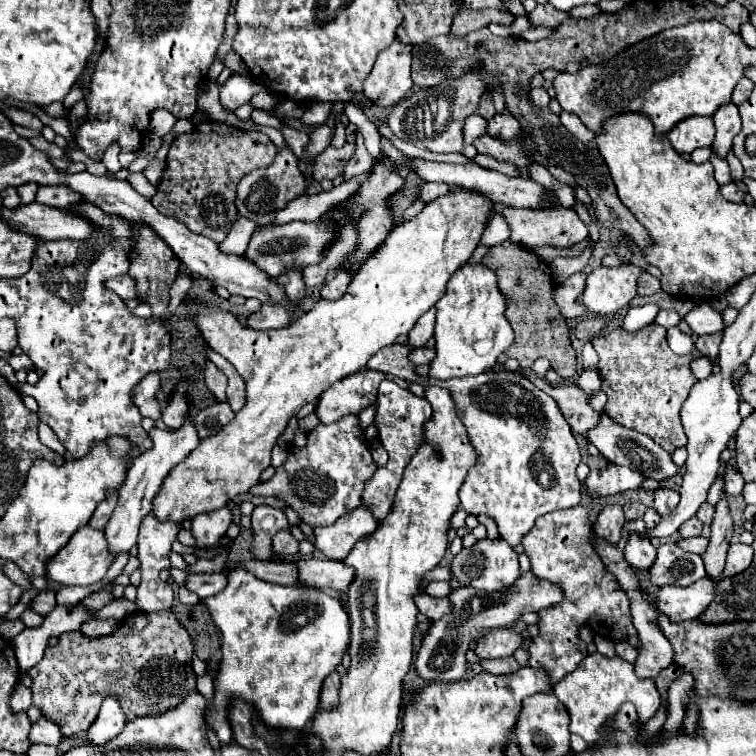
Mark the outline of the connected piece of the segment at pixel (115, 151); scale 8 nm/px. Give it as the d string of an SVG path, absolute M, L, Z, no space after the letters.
M116 143L112 144L112 146L109 146L104 153L102 163L105 165L108 172L111 174L115 174L122 168L118 159L119 153L120 147Z

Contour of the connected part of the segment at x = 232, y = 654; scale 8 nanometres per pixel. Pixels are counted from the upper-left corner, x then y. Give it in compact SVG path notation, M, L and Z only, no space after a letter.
M230 570L228 586L220 594L206 598L204 604L208 606L214 624L222 632L222 662L218 668L218 676L214 680L216 686L216 698L212 700L214 710L206 716L208 726L216 730L220 742L222 744L234 742L232 728L226 718L226 708L232 696L246 698L256 708L260 718L272 728L304 730L306 722L318 712L320 692L326 676L330 676L342 664L342 656L350 644L350 616L344 604L338 598L328 596L320 588L268 584L264 580L254 578L254 574L246 570Z

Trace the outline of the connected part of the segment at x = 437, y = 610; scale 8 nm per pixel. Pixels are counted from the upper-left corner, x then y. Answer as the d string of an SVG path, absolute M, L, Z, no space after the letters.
M418 594L418 610L432 620L440 620L442 616L446 616L446 612L450 612L450 608L452 608L452 602L448 596L432 598L428 594Z

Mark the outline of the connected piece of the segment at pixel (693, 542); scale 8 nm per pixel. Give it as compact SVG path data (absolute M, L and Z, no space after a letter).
M696 536L696 538L688 538L688 540L678 540L676 542L682 550L688 550L688 552L696 552L696 554L702 554L708 546L708 540L704 536Z

